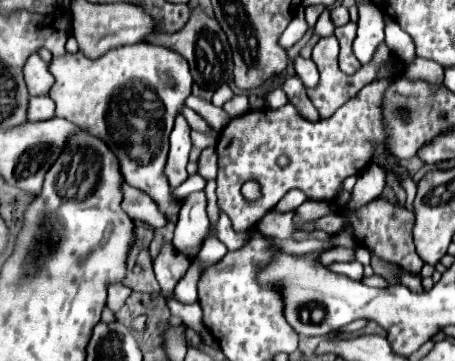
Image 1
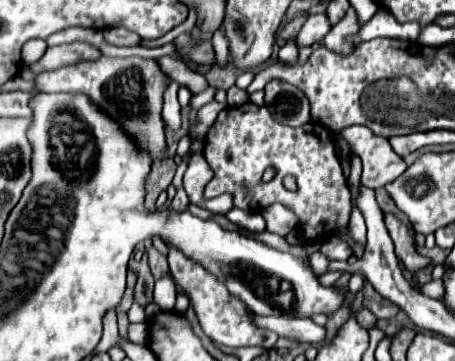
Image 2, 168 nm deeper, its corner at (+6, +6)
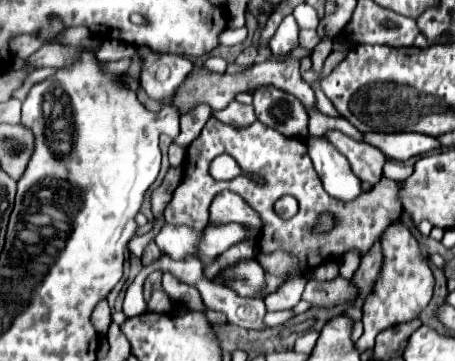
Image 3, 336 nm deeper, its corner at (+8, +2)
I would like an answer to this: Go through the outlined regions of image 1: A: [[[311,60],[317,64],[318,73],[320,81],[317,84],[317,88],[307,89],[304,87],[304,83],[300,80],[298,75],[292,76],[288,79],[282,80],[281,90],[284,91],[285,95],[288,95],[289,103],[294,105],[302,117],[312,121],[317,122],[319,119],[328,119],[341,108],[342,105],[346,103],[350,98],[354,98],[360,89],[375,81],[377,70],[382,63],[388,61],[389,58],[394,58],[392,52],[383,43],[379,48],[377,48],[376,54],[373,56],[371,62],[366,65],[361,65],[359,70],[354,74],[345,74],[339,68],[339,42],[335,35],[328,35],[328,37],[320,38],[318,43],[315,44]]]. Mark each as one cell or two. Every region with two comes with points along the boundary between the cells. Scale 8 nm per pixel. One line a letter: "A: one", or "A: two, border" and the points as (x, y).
A: two, border (307, 89), (306, 92), (309, 100), (316, 109), (319, 118)

